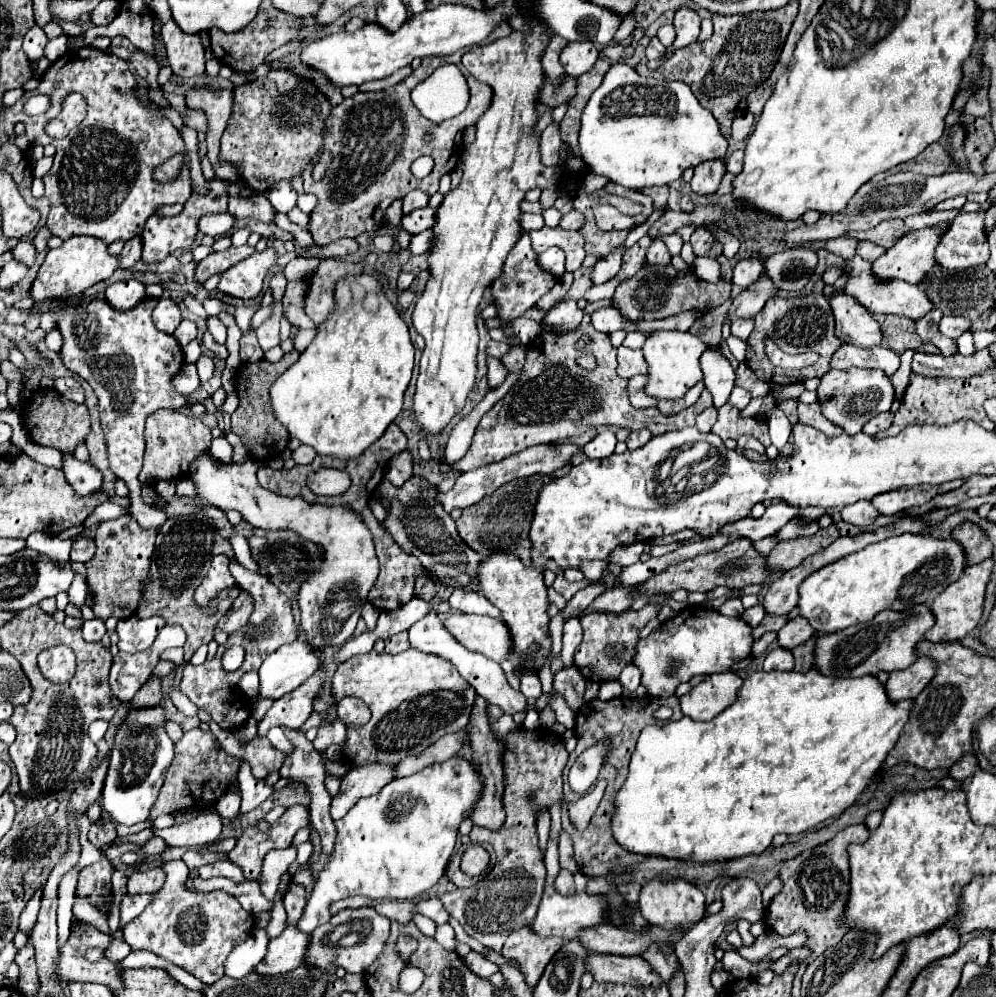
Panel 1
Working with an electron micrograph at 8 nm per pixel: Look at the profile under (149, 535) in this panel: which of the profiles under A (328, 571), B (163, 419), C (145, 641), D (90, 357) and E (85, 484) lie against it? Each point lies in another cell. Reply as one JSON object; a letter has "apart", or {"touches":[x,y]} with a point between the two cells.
{"A":"apart","B":"apart","C":{"touches":[128,617]},"D":{"touches":[140,525]},"E":"apart"}

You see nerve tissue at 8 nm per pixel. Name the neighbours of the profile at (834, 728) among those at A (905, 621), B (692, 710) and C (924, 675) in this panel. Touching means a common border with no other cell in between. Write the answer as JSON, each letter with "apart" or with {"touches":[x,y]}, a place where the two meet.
{"A":{"touches":[841,676]},"B":{"touches":[721,710]},"C":{"touches":[895,700]}}

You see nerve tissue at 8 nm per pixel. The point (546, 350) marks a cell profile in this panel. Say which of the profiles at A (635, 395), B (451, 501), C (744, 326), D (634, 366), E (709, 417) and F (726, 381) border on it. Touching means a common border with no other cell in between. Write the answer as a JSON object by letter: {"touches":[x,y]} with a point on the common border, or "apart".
{"A":{"touches":[633,403]},"B":{"touches":[517,452]},"C":"apart","D":{"touches":[617,366]},"E":{"touches":[700,413]},"F":{"touches":[711,395]}}

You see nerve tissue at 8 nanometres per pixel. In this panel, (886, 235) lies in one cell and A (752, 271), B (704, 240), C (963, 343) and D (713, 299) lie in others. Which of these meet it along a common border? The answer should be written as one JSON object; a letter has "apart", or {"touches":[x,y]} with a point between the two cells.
{"A":"apart","B":"apart","C":"apart","D":"apart"}

